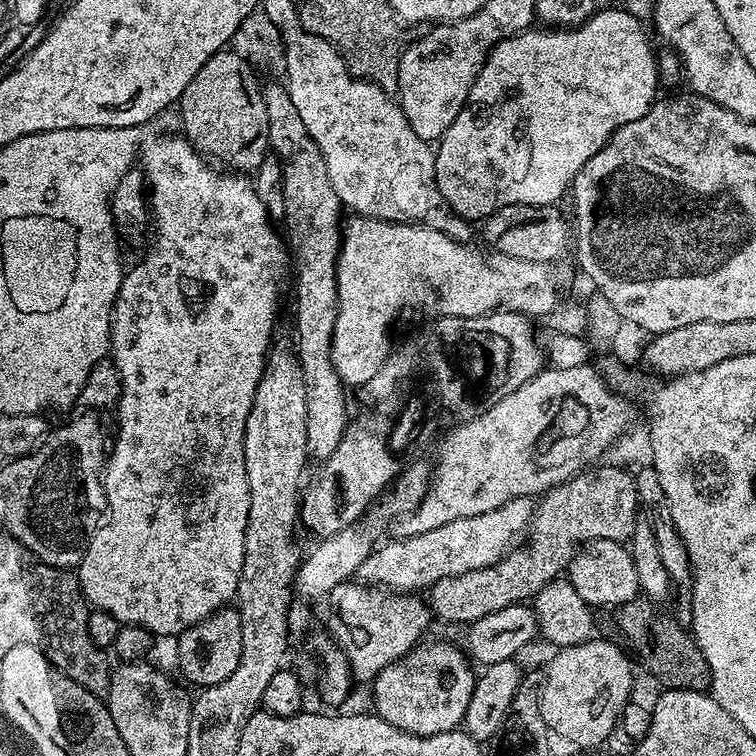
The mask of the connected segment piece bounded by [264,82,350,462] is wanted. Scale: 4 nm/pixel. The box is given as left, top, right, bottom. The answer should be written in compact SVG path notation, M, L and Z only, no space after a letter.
M267 85L264 88L264 101L268 115L268 143L271 151L284 168L284 218L283 227L288 227L286 244L290 256L296 259L296 345L294 351L300 361L302 378L306 385L306 446L308 455L313 461L323 462L338 450L338 442L344 440L345 431L350 423L348 416L348 400L344 397L346 385L336 373L332 361L332 339L336 325L336 259L340 256L342 239L342 205L338 194L334 192L330 177L323 161L322 150L314 138L306 132L305 123L299 117L298 110L290 100L285 85Z

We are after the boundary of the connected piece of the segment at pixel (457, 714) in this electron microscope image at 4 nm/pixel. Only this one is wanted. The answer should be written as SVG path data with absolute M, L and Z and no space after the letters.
M421 642L371 681L375 715L414 736L457 731L463 725L466 706L470 706L476 685L477 673L471 667L469 657L452 644Z

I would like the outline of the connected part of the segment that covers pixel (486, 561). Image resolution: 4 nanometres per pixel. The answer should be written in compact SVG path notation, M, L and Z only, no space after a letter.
M514 497L512 501L489 513L476 517L460 518L447 522L436 530L404 539L389 539L389 544L377 547L358 566L356 576L359 583L387 590L392 594L416 594L423 588L428 590L442 578L463 574L470 570L480 570L498 563L529 531L534 504L529 497Z

